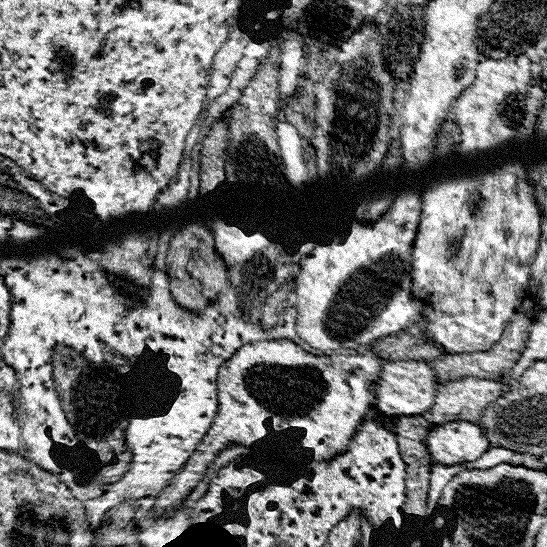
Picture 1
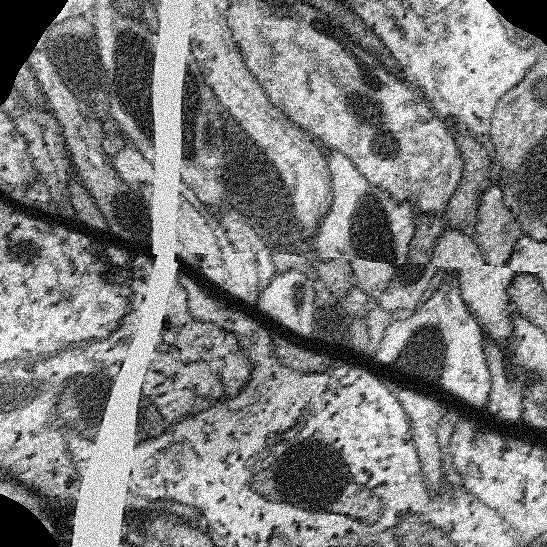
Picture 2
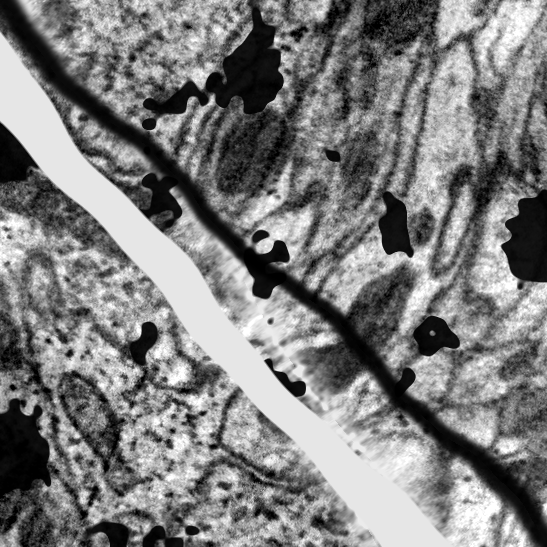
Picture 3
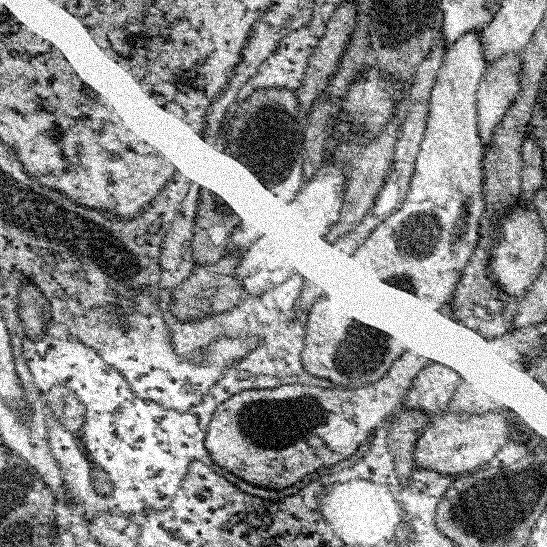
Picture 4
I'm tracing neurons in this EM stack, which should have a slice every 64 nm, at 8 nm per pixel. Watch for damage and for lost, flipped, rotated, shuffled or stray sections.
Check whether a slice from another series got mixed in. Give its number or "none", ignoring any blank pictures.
none

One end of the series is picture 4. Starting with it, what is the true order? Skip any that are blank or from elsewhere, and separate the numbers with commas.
4, 3, 1, 2

